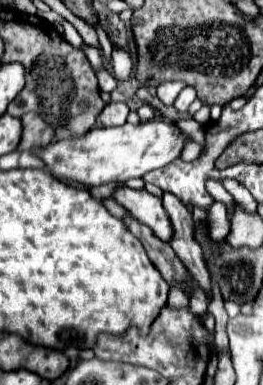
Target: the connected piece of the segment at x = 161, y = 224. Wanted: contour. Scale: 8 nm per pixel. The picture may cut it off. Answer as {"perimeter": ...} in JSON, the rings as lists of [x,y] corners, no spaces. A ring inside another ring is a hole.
{"perimeter":[[[119,186],[113,192],[113,198],[117,204],[125,206],[133,218],[141,220],[141,224],[149,226],[155,236],[159,236],[161,240],[169,240],[173,230],[171,230],[171,222],[161,206],[161,198],[149,194],[147,190],[131,190],[127,186]]]}

